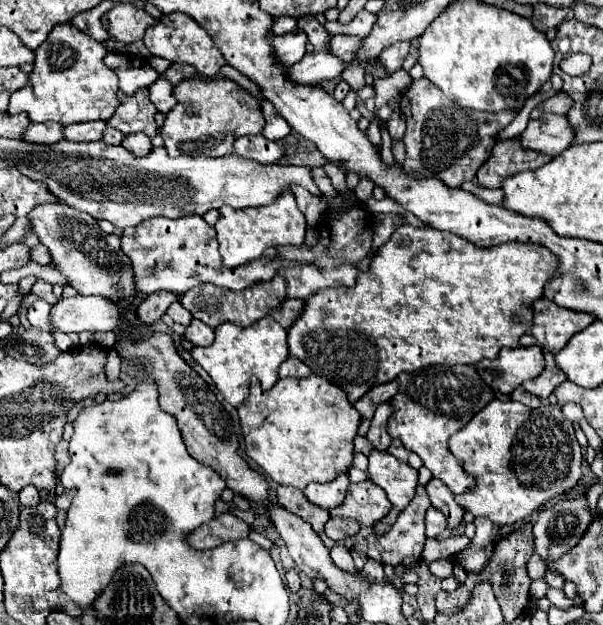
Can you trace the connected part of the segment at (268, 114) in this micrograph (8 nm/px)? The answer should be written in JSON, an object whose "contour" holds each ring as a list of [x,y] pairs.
{"contour":[[[262,101],[262,113],[264,113],[264,119],[266,119],[266,125],[264,125],[262,135],[266,139],[280,141],[280,139],[284,139],[292,131],[288,127],[288,123],[284,123],[284,119],[280,119],[280,115],[276,115],[276,109],[272,107],[272,103]]]}

